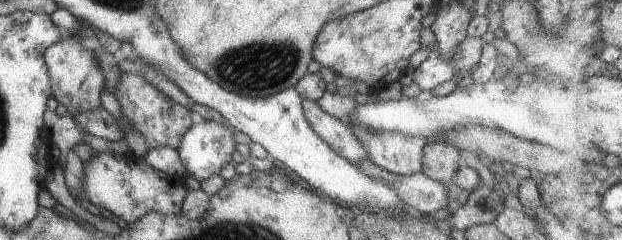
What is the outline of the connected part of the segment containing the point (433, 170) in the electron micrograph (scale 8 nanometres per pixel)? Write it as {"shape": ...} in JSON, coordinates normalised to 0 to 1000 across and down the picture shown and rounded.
{"shape":[[[688,579],[682,604],[678,717],[699,754],[722,771],[728,758],[738,704],[738,658],[743,633],[732,608]]]}

